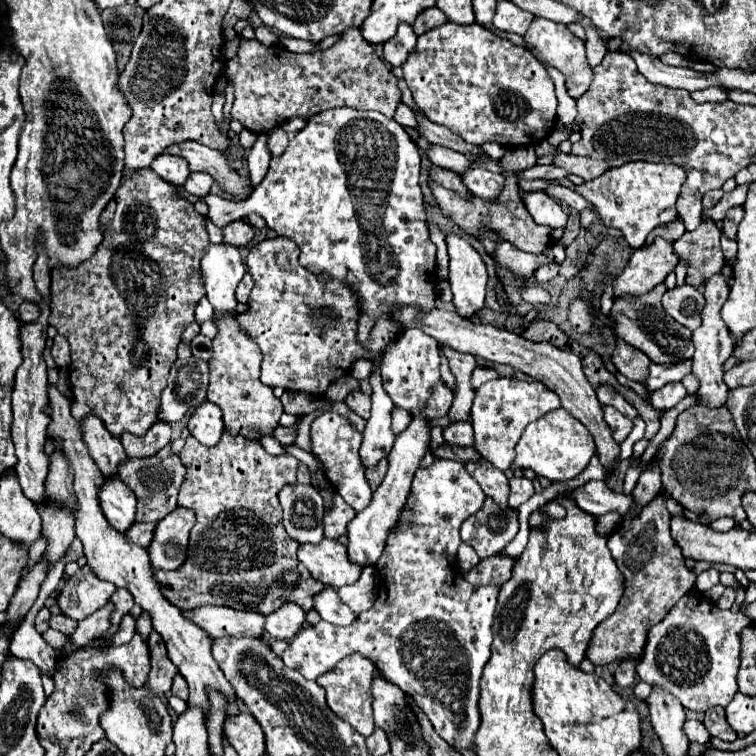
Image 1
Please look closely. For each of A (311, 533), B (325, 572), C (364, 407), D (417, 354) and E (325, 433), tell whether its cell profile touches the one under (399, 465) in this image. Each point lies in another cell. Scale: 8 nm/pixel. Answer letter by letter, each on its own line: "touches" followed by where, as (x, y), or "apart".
A: apart
B: touches (351, 560)
C: apart
D: touches (422, 414)
E: touches (367, 504)

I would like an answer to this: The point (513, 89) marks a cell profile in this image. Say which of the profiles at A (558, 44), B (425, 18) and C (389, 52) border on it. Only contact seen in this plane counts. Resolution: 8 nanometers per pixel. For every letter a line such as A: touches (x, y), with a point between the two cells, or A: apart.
A: touches (535, 57)
B: touches (433, 28)
C: touches (410, 51)

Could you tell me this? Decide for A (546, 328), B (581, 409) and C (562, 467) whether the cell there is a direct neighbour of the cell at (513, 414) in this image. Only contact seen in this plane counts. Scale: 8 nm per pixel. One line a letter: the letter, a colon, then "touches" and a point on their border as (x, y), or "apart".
A: apart
B: touches (549, 388)
C: touches (525, 428)

